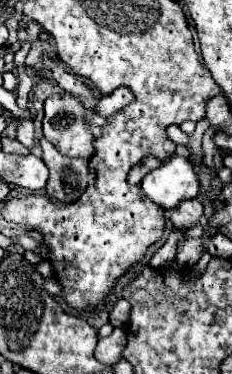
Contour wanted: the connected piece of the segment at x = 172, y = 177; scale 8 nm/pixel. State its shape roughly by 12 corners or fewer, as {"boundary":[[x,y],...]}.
{"boundary":[[188,158],[148,172],[142,192],[160,208],[200,194]]}

